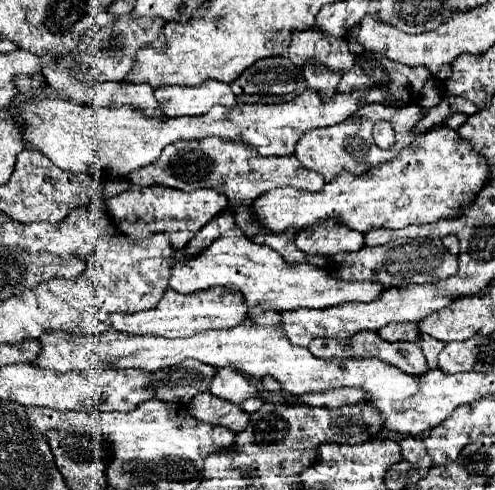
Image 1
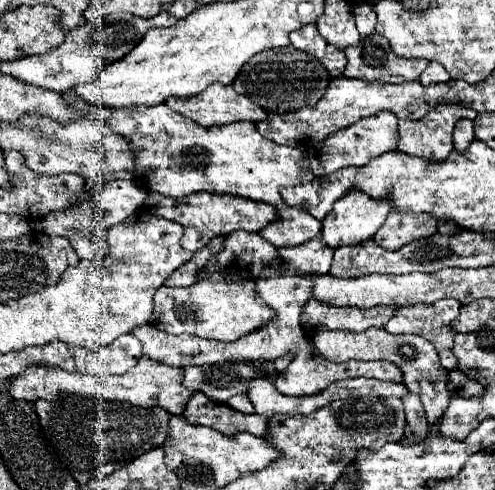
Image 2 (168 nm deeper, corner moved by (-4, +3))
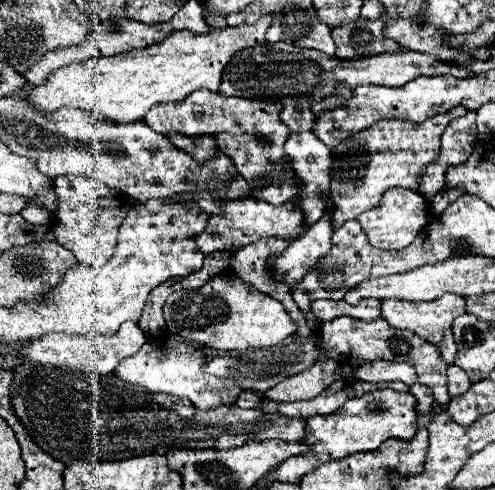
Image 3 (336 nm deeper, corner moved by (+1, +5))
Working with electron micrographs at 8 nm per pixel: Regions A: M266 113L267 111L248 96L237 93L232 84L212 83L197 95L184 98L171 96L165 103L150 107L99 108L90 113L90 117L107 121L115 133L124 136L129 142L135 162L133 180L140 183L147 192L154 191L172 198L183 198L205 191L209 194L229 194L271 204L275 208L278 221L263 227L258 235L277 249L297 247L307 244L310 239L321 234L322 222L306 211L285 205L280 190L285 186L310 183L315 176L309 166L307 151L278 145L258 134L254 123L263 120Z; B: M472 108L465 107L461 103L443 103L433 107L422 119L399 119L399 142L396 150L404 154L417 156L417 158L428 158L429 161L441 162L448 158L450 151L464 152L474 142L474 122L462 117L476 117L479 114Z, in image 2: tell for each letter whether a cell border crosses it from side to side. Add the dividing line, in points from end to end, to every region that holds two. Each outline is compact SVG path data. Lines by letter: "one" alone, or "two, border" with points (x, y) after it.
A: two, border (164, 104), (183, 114), (193, 122), (204, 126), (224, 124), (242, 119), (253, 123)
B: two, border (461, 119), (455, 124), (452, 132), (453, 149)

